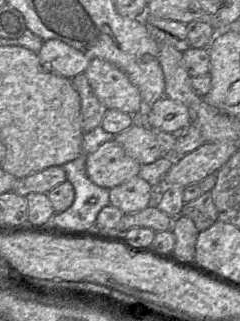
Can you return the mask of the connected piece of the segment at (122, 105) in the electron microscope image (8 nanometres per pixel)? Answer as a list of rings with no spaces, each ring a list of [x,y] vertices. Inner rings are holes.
[[[93,58],[84,73],[93,93],[107,109],[116,109],[130,115],[143,110],[139,89],[125,72],[112,63]]]

